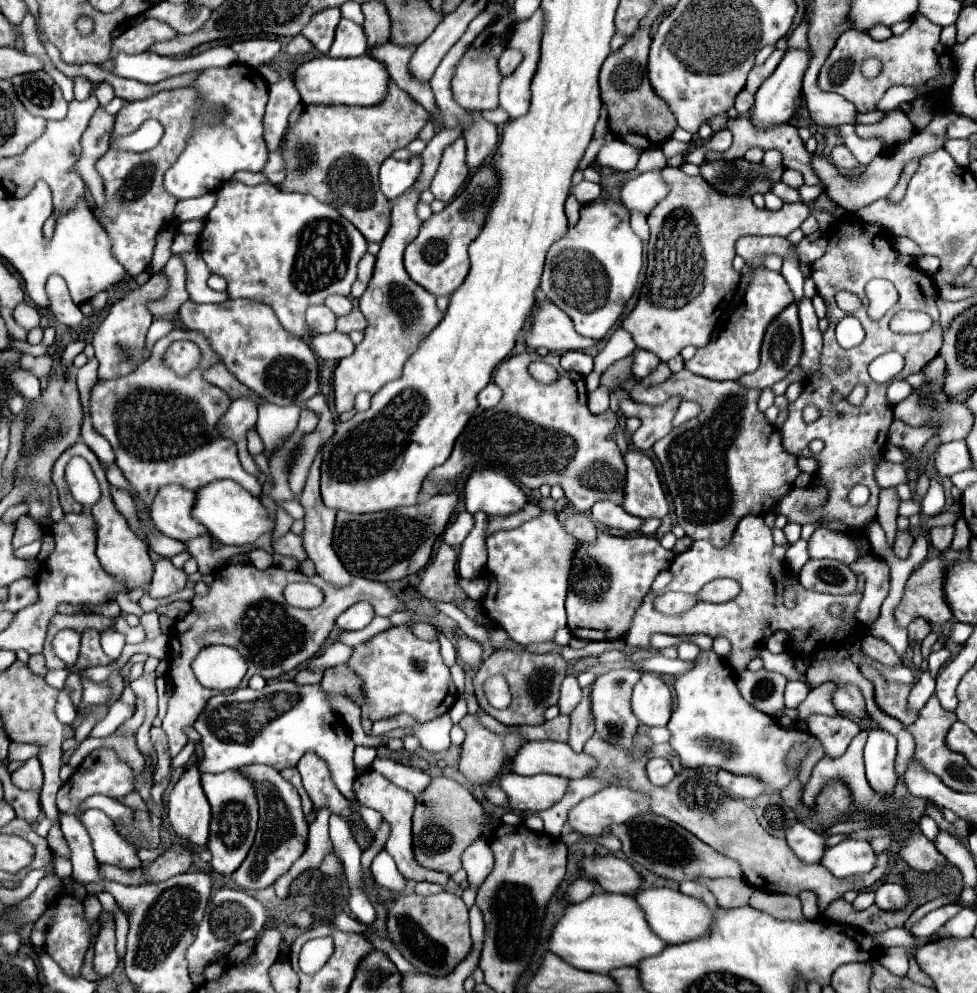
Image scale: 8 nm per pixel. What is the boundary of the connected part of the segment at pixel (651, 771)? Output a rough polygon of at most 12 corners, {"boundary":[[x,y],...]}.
{"boundary":[[665,758],[647,762],[647,778],[655,786],[669,784],[675,776]]}

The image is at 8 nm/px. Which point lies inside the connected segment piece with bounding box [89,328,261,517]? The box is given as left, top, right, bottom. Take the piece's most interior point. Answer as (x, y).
(163, 426)

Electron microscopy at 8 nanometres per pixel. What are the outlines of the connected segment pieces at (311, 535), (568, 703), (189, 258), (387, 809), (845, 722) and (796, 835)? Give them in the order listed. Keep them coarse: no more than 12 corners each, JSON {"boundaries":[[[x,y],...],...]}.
{"boundaries":[[[323,446],[299,496],[303,546],[317,574],[347,586],[351,574],[335,554],[335,510],[319,494]],[[571,670],[561,684],[561,714],[571,714],[583,692]],[[199,253],[179,256],[187,268],[187,292],[193,302],[225,302],[227,292],[207,286]],[[375,770],[355,780],[355,794],[391,824],[385,850],[411,880],[447,884],[445,872],[413,856],[415,798]],[[809,716],[827,758],[845,754],[861,726],[847,716]],[[797,822],[785,832],[803,862],[819,862],[825,838]]]}

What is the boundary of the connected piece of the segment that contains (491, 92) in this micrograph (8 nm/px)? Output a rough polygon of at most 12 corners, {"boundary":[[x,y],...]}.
{"boundary":[[493,20],[453,76],[469,112],[499,106],[497,68],[517,20]]}

